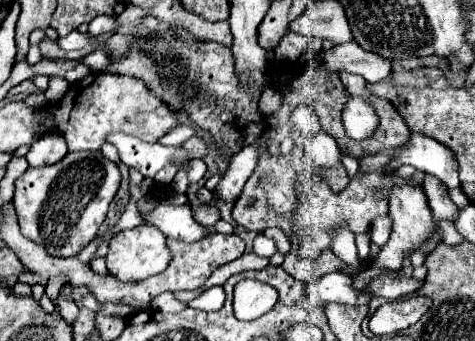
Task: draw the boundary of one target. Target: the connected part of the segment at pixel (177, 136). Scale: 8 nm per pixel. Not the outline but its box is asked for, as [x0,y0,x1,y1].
[161,126,193,146]

